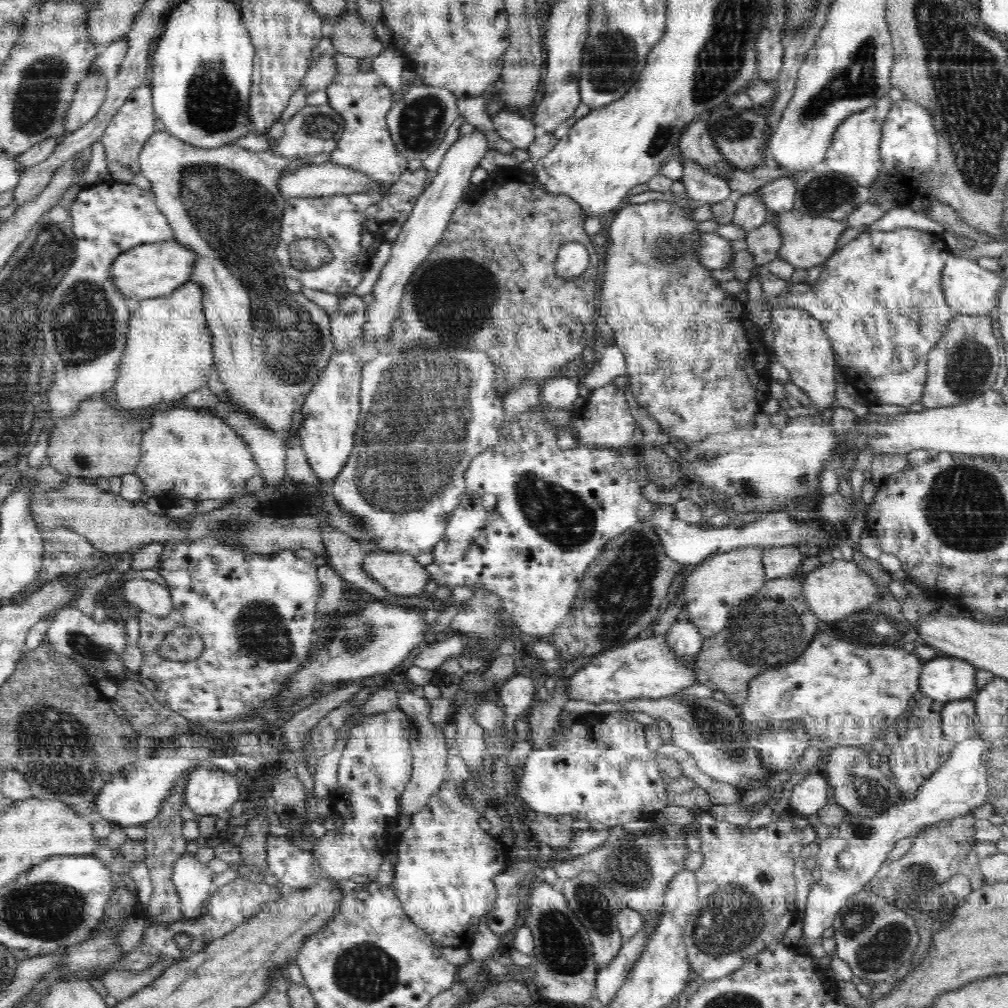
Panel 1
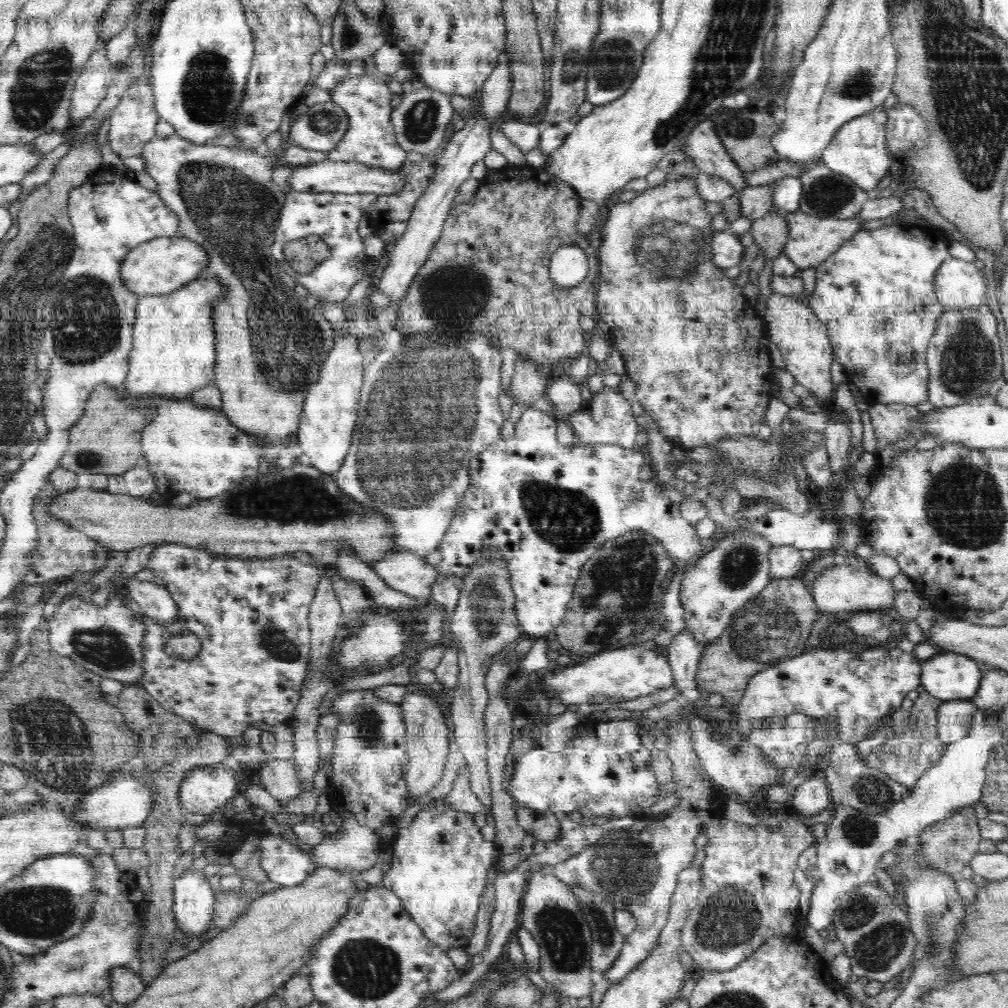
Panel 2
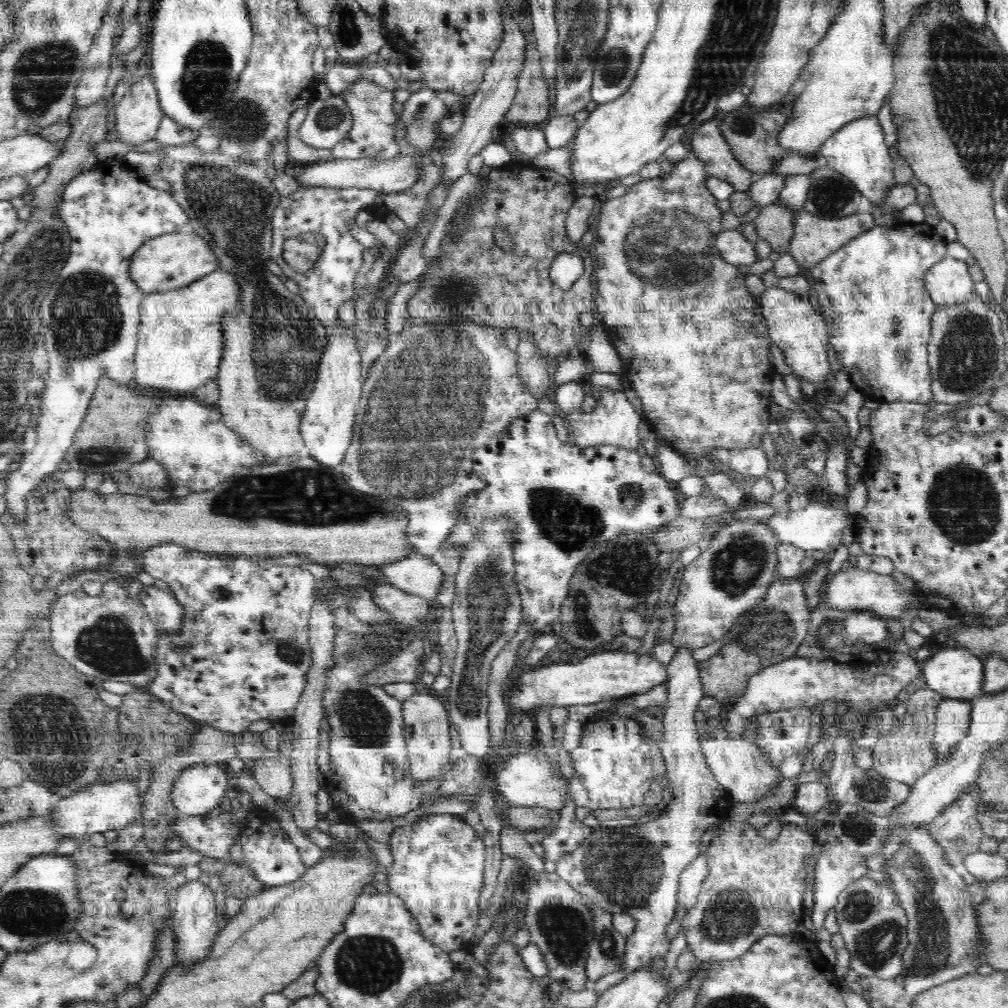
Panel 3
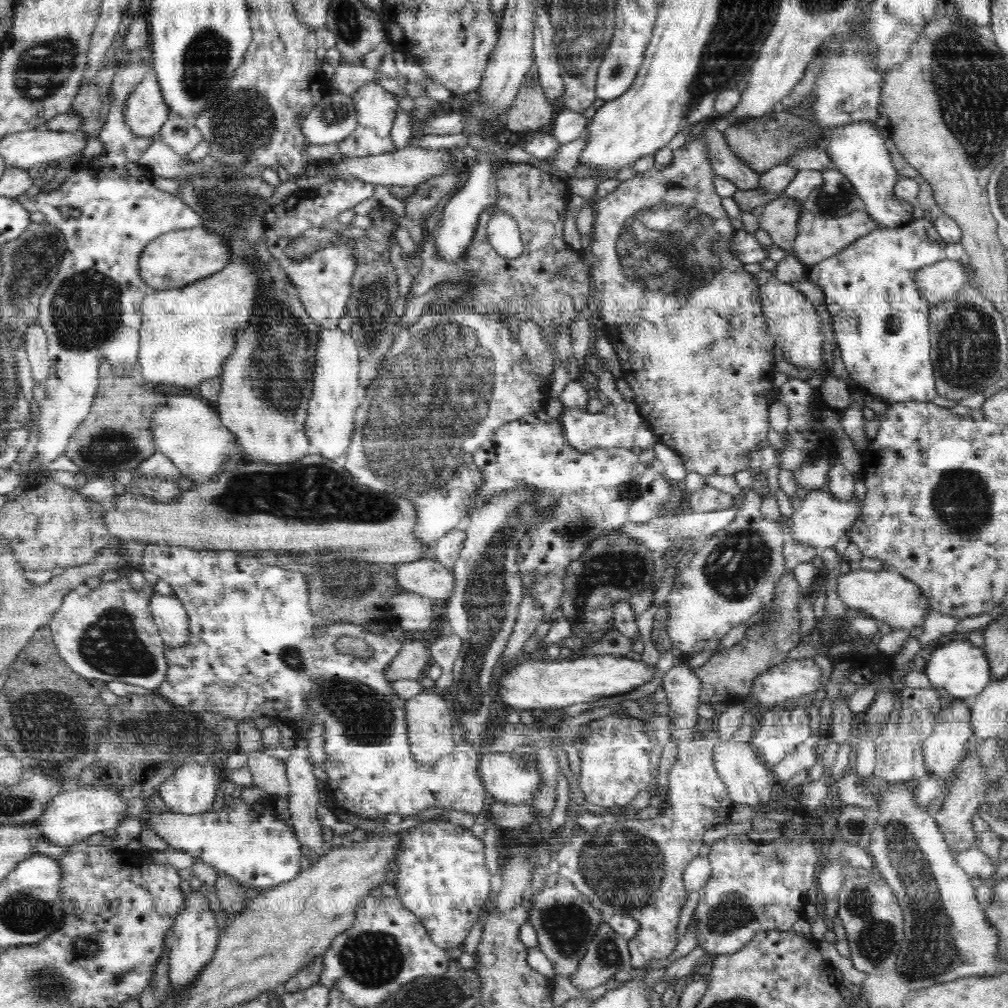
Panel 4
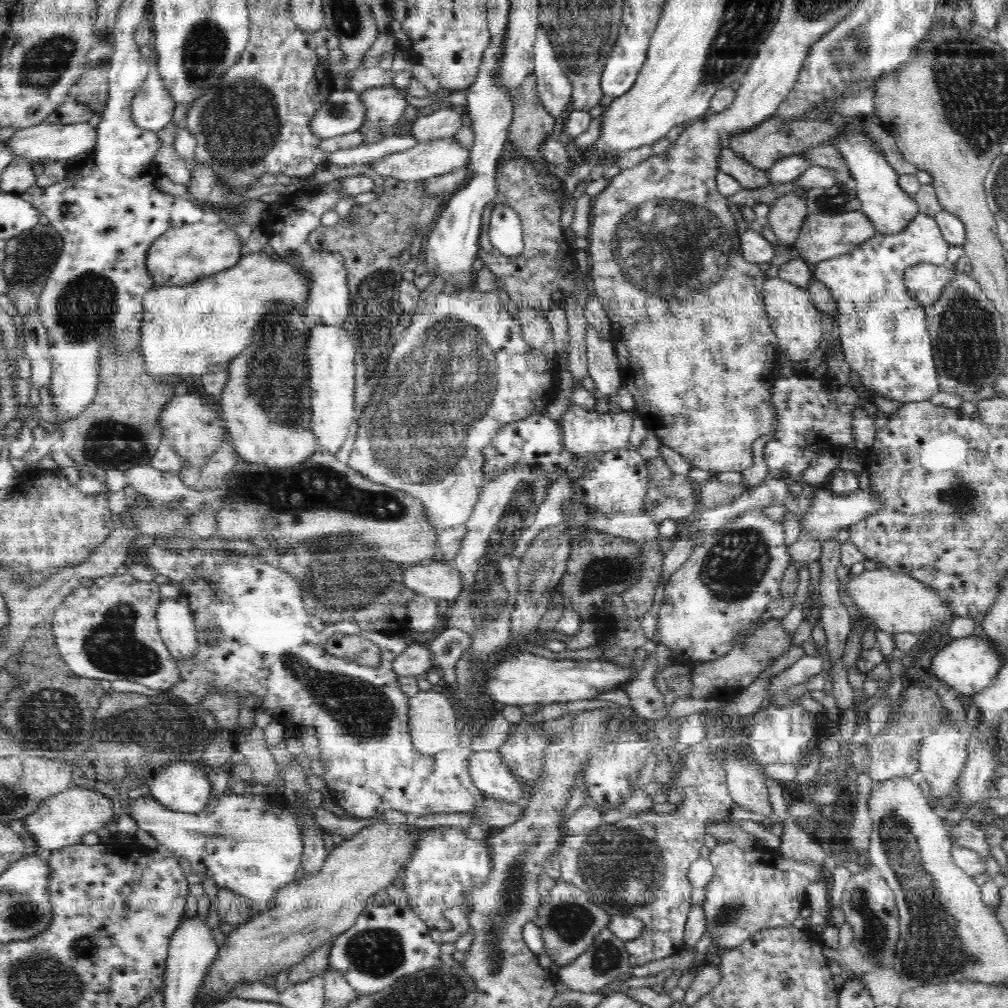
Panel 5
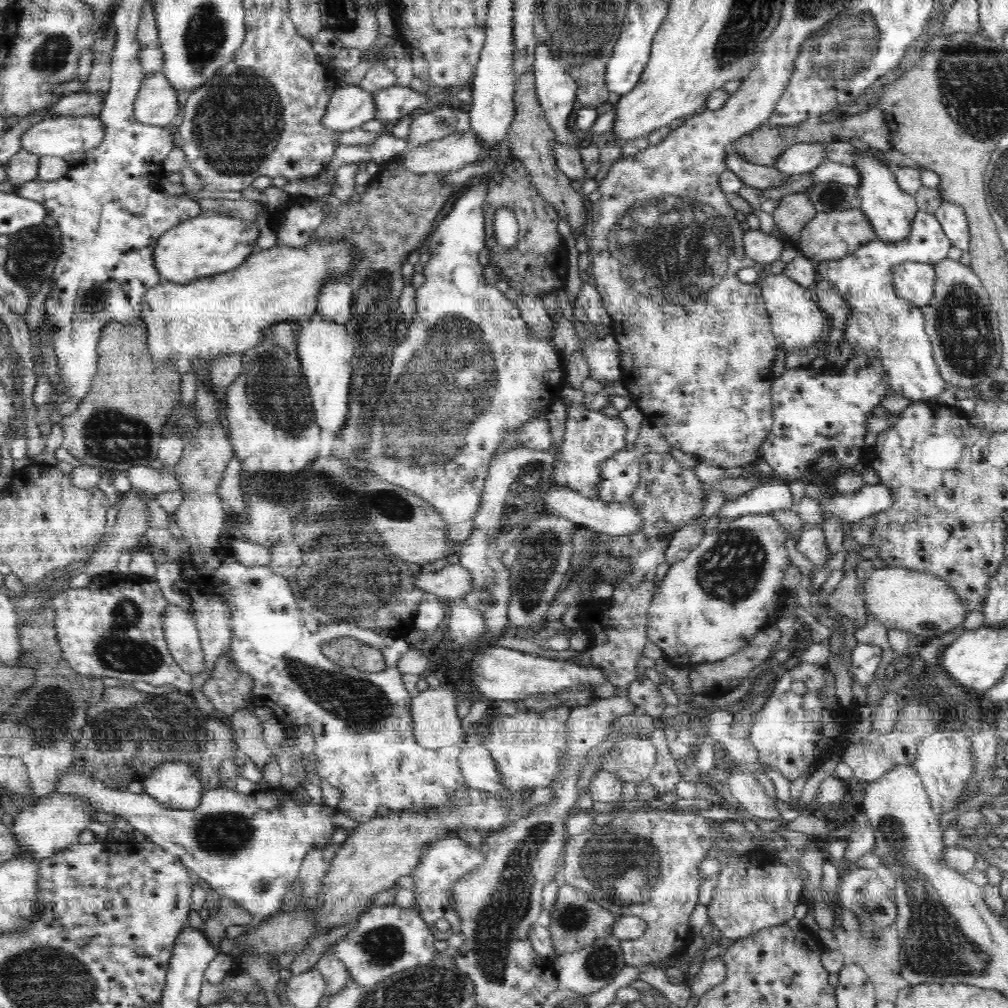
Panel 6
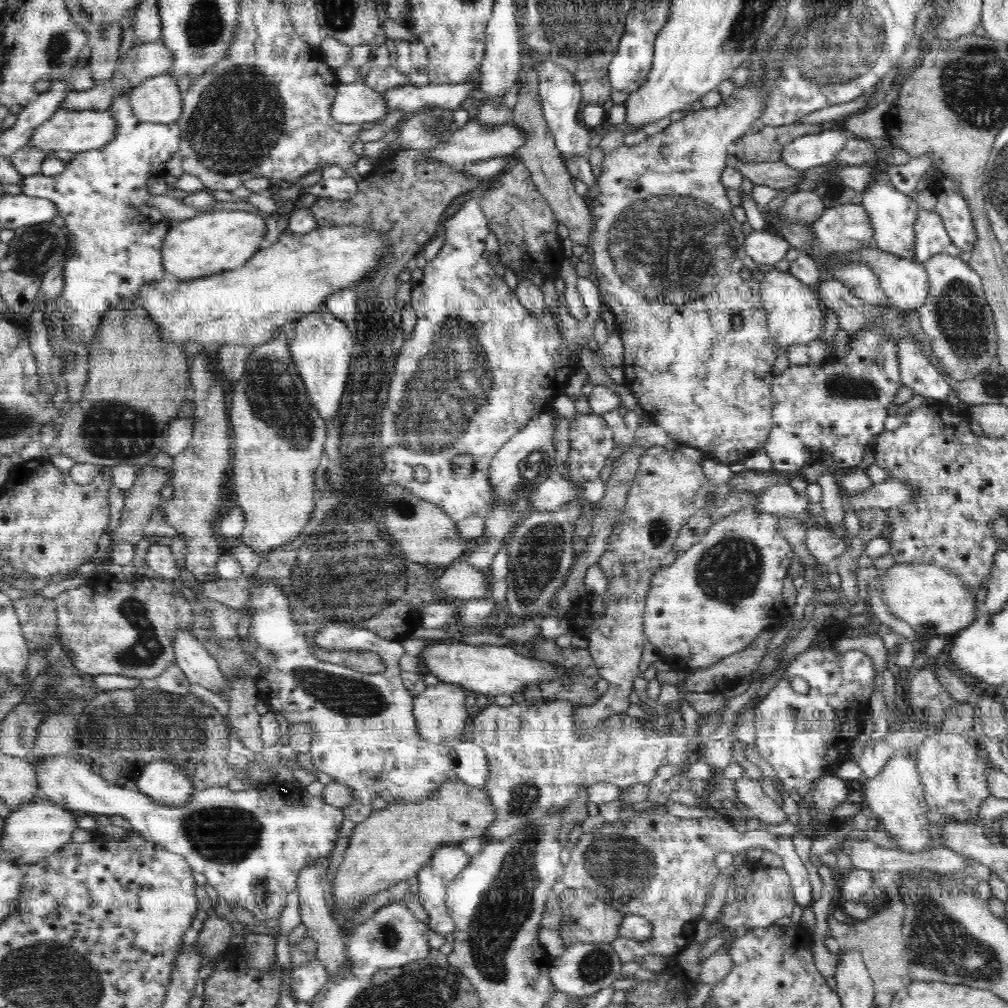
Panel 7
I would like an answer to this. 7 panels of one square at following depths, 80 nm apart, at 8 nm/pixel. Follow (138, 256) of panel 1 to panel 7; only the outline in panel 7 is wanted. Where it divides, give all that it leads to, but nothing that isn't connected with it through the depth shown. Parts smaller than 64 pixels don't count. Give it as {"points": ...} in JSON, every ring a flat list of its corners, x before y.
{"points":[[240,210,201,214,172,226,161,249,167,277,188,281,229,271,248,262,260,250,267,227,257,214]]}

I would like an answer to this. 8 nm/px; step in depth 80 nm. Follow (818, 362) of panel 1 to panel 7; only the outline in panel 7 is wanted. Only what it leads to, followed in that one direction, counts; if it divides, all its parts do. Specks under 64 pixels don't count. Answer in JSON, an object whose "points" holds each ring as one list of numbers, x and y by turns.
{"points":[[774,268,765,272,759,293,767,313,768,330,778,346,788,348,794,344,807,345,823,334,826,312,815,286,800,282,788,271,778,271]]}

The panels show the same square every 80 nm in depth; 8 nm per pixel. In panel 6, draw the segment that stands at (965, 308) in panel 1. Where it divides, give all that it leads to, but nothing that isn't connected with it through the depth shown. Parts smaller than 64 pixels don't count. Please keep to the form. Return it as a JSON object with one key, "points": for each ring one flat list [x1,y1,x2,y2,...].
{"points":[[902,262,892,268,892,285,899,298,910,305,924,308,934,298,936,269,922,262]]}

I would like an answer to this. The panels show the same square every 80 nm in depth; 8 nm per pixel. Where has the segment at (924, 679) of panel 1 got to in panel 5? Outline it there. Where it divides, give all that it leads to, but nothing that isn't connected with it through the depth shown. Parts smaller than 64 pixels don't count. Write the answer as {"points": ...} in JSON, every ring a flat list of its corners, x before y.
{"points":[[982,633,980,637,970,635,953,639,952,642,939,650,932,660,930,675,948,685,950,689,954,689,960,697,970,697,991,686,1003,666,1004,659,1000,657,996,647]]}

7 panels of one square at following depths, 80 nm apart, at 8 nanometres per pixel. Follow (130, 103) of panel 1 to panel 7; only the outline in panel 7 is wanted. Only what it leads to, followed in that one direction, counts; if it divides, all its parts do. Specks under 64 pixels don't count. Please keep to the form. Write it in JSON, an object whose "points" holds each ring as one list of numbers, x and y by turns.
{"points":[[169,73,143,80,130,94,133,115,142,123,174,123,183,111,176,81]]}

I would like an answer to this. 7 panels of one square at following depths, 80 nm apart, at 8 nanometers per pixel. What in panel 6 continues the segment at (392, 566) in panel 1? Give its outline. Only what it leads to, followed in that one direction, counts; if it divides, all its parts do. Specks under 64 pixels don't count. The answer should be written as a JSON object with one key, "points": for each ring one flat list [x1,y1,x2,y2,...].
{"points":[[453,560,439,564,437,570,426,569,424,572,419,572,413,584,445,603,454,599,462,599,468,591,472,590,470,573]]}

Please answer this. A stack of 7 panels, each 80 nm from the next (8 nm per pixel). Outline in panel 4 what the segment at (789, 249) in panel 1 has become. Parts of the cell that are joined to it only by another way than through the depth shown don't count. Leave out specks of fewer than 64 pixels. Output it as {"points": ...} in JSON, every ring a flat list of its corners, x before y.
{"points":[[804,209,799,216,797,228,798,232,791,252,800,262,811,268,825,258,830,258,842,249,852,246,854,242,864,238,866,234,871,234,880,226,865,211,855,211,840,218,832,218,814,215]]}

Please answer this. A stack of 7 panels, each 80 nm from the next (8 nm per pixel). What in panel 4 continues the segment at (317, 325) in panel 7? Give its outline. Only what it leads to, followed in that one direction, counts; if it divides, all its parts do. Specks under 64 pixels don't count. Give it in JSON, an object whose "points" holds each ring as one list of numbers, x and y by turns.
{"points":[[321,329,316,346,316,366,312,394,308,401,305,435,310,441,309,454,318,454,326,460,336,460,347,452,354,433,355,412,365,397,366,388,359,378,359,350,351,331]]}

